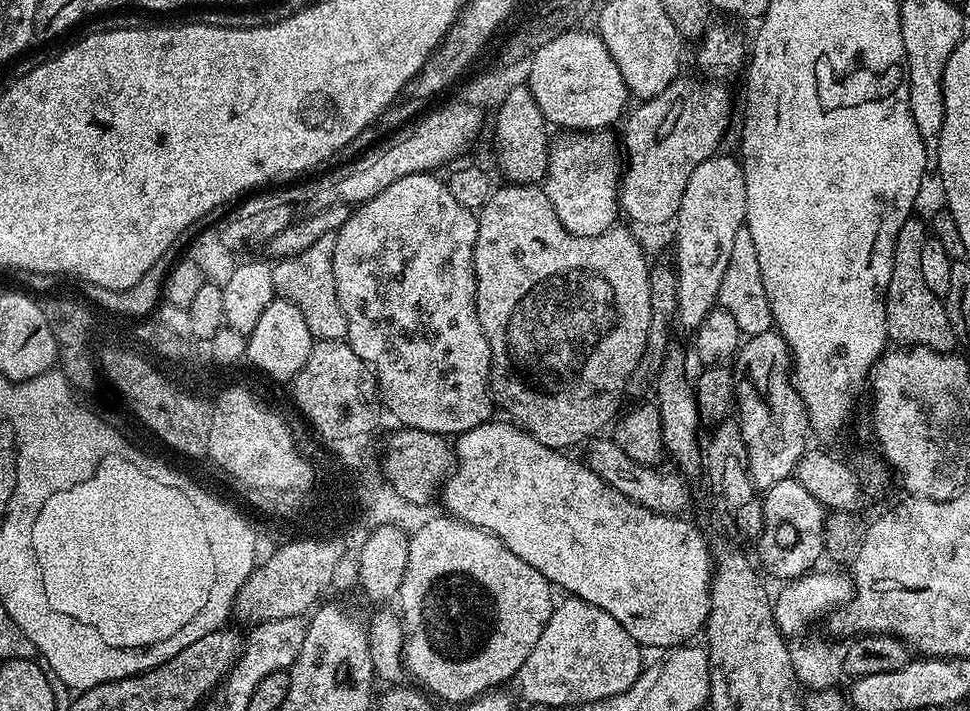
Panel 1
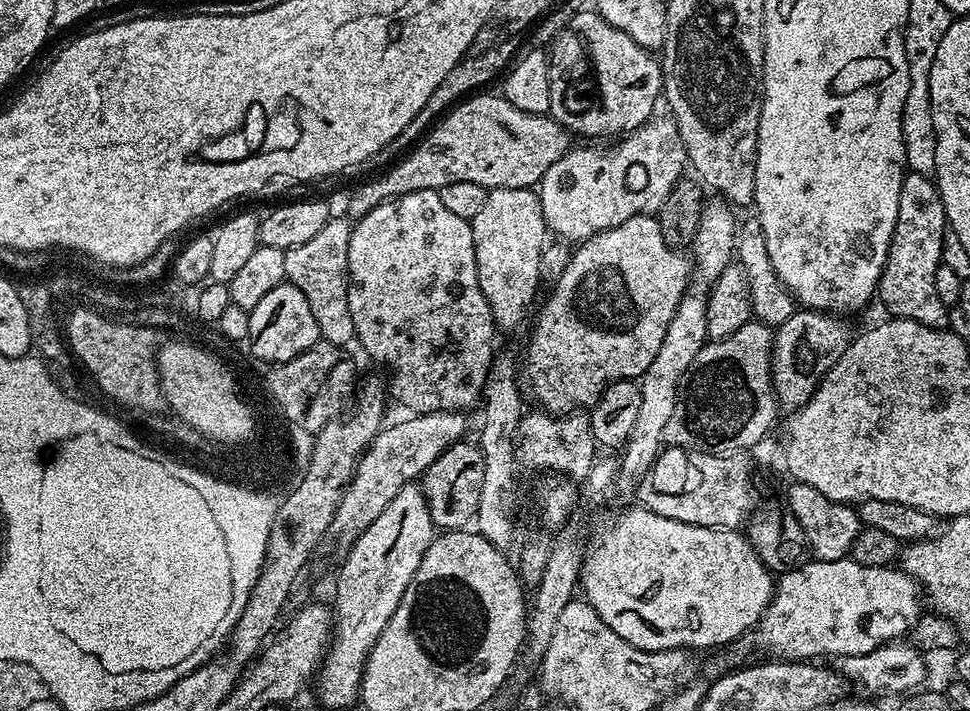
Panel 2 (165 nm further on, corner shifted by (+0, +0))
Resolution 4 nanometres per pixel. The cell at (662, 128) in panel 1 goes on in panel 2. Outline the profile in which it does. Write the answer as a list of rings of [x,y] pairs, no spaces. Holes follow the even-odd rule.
[[[667,115],[659,116],[647,120],[640,128],[627,133],[619,141],[621,144],[617,148],[569,147],[565,156],[558,158],[558,162],[554,162],[550,170],[546,170],[538,185],[538,195],[544,226],[551,235],[553,232],[564,240],[583,242],[600,232],[622,226],[622,222],[635,216],[650,216],[659,212],[666,198],[670,197],[675,184],[685,175],[684,168],[689,167],[686,146],[676,121]]]

